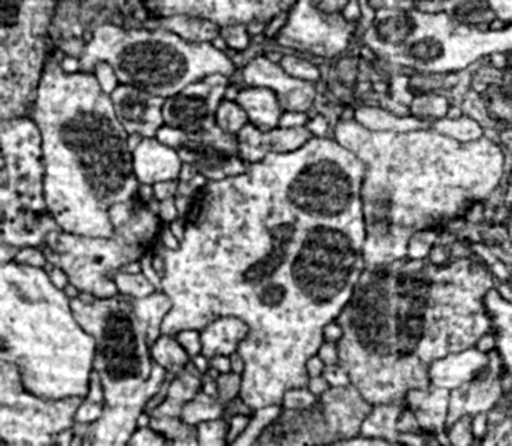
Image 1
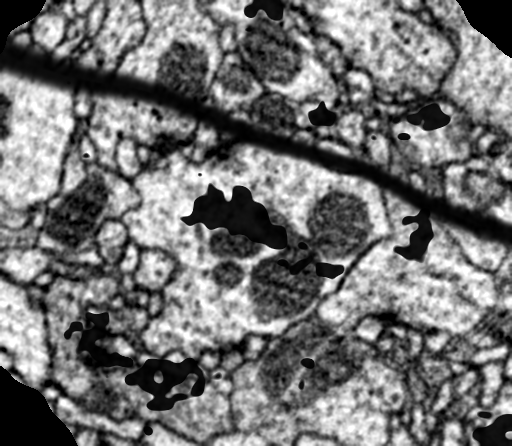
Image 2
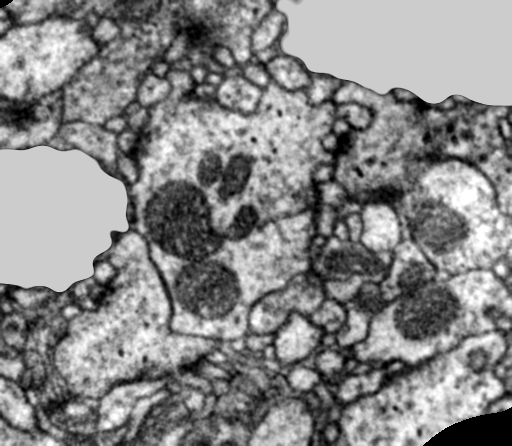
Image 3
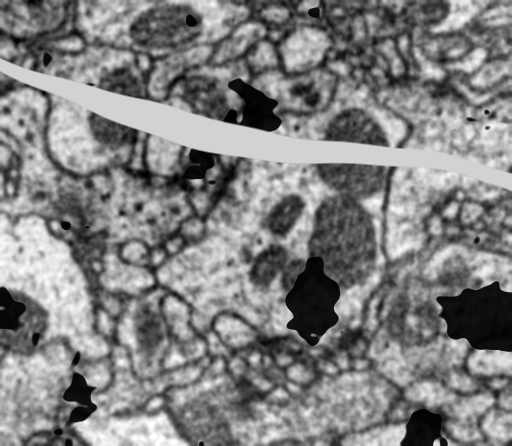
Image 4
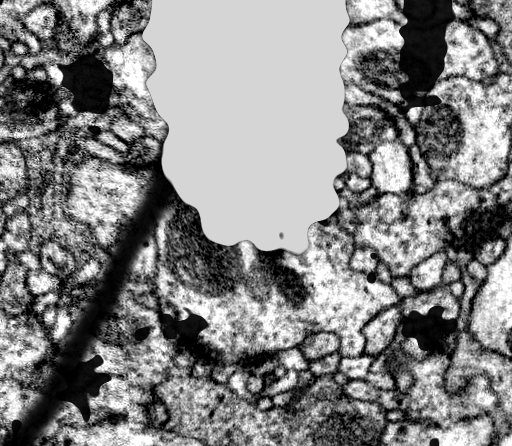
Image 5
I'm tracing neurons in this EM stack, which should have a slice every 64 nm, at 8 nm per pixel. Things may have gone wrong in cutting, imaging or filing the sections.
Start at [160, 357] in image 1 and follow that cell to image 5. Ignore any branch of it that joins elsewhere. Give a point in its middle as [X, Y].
[380, 331]

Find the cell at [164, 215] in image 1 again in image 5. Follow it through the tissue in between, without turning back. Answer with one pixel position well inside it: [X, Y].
[345, 220]

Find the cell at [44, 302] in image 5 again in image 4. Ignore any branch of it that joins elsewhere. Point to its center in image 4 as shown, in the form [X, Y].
[510, 238]

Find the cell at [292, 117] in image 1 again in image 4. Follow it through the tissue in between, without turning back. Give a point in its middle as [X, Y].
[340, 67]

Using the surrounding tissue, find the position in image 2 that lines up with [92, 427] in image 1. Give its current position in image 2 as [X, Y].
[4, 253]

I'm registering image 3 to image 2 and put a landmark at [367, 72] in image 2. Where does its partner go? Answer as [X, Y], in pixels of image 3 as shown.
[368, 396]

